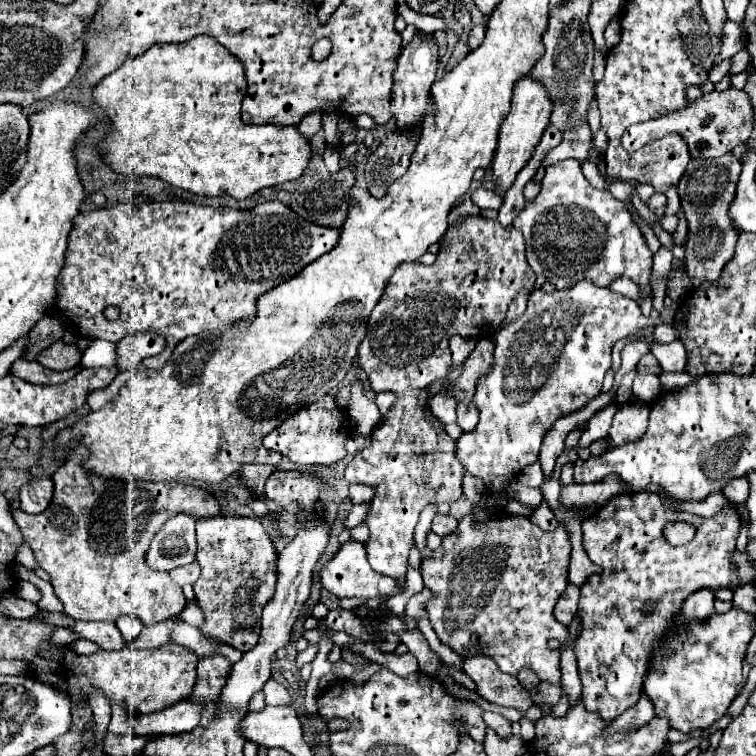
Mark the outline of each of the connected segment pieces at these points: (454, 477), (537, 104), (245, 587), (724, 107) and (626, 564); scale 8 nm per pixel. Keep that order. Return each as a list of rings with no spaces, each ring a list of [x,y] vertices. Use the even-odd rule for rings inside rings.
[[[468,216],[464,220],[460,220],[458,224],[452,224],[446,234],[440,238],[440,252],[438,252],[438,262],[434,262],[432,266],[424,266],[420,262],[404,262],[400,264],[400,268],[396,268],[396,272],[390,276],[388,284],[386,284],[386,292],[370,314],[370,320],[368,320],[368,330],[366,330],[366,336],[364,340],[360,342],[360,348],[358,348],[358,364],[360,368],[364,370],[364,374],[368,376],[368,382],[370,382],[370,388],[378,394],[378,392],[394,392],[396,394],[396,400],[394,404],[390,406],[388,413],[382,417],[382,422],[376,426],[376,430],[372,432],[372,440],[370,440],[370,446],[366,446],[364,450],[360,450],[352,462],[348,464],[346,468],[346,480],[350,484],[368,484],[368,486],[374,486],[376,488],[376,494],[374,498],[370,500],[370,508],[368,508],[368,514],[364,518],[364,524],[368,526],[370,534],[368,534],[368,540],[364,542],[364,548],[366,548],[366,556],[368,556],[368,562],[370,566],[380,572],[380,574],[388,574],[390,578],[396,580],[396,584],[404,584],[404,578],[406,578],[406,570],[408,570],[408,554],[410,554],[410,548],[412,548],[412,534],[414,534],[414,528],[418,524],[418,516],[420,512],[424,510],[424,506],[428,504],[440,504],[440,502],[456,502],[464,492],[462,492],[462,476],[464,476],[464,468],[460,468],[460,464],[456,464],[456,456],[454,456],[454,450],[456,450],[456,442],[444,432],[444,426],[442,422],[438,420],[428,420],[426,418],[426,408],[428,408],[428,386],[446,378],[448,370],[450,370],[450,348],[448,348],[448,340],[450,336],[458,334],[458,336],[470,336],[470,338],[494,338],[494,334],[502,328],[504,324],[504,318],[506,318],[506,312],[508,312],[508,304],[512,302],[512,298],[520,292],[520,290],[528,290],[532,292],[534,290],[534,282],[536,282],[536,274],[532,272],[532,268],[528,266],[526,262],[526,250],[524,250],[524,238],[520,236],[520,232],[516,232],[516,228],[504,228],[500,226],[498,220],[488,220],[488,218],[482,218],[482,216]]]
[[[524,76],[520,80],[520,84],[516,84],[512,108],[510,108],[510,114],[506,116],[506,120],[502,122],[498,150],[496,150],[496,158],[492,162],[492,178],[496,184],[494,192],[498,196],[504,196],[508,192],[508,188],[514,184],[518,172],[532,158],[534,148],[538,146],[546,126],[550,124],[550,112],[552,112],[552,102],[548,100],[548,92],[544,92],[544,86],[540,82],[534,82],[532,76]]]
[[[216,516],[196,522],[196,562],[202,570],[200,578],[194,584],[194,602],[204,612],[204,624],[200,626],[200,632],[206,638],[230,644],[232,648],[240,652],[248,652],[256,646],[256,636],[260,634],[260,608],[272,598],[272,592],[276,590],[276,548],[266,534],[262,522],[258,518],[240,518],[240,516]]]
[[[728,88],[724,92],[714,90],[710,94],[704,94],[700,100],[688,104],[680,112],[672,112],[670,116],[656,118],[650,122],[640,122],[626,128],[622,136],[622,146],[626,150],[638,150],[648,142],[666,136],[668,132],[680,132],[680,136],[684,136],[684,140],[690,146],[692,158],[720,158],[728,154],[734,146],[744,144],[750,138],[754,128],[752,108],[754,106],[744,90],[736,90],[736,88]]]
[[[642,492],[640,496],[618,494],[582,522],[584,548],[588,558],[598,568],[580,588],[578,614],[582,620],[582,630],[578,632],[574,648],[582,680],[582,702],[588,712],[594,712],[608,722],[640,700],[644,668],[648,664],[650,650],[654,650],[656,640],[668,632],[674,612],[682,608],[690,592],[696,592],[696,588],[736,588],[736,572],[732,572],[728,556],[732,556],[736,550],[740,524],[742,520],[734,506],[724,508],[712,518],[700,518],[688,512],[666,510],[662,498],[654,492]],[[668,522],[690,522],[696,528],[694,540],[682,548],[670,546],[662,534]]]

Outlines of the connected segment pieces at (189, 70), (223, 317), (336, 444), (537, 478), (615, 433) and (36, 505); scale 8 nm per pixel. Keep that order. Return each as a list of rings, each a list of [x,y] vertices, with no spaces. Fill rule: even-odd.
[[[198,36],[184,44],[156,44],[138,58],[130,58],[94,86],[94,102],[110,120],[110,132],[100,140],[98,152],[114,172],[160,178],[198,196],[228,194],[236,200],[244,200],[262,188],[296,180],[312,158],[310,142],[298,128],[244,124],[240,118],[244,94],[246,76],[242,64],[210,36]]]
[[[278,200],[258,204],[252,210],[196,206],[196,204],[190,204],[190,202],[150,202],[150,204],[136,204],[136,206],[134,204],[118,204],[118,206],[112,206],[112,208],[96,208],[96,210],[90,210],[86,214],[80,212],[74,218],[74,222],[72,222],[72,230],[70,230],[70,236],[68,236],[68,250],[66,250],[66,258],[64,258],[64,268],[58,274],[58,290],[56,290],[54,306],[48,310],[48,314],[58,318],[62,322],[62,326],[64,326],[64,330],[72,332],[76,338],[96,336],[100,340],[108,340],[108,342],[118,344],[124,336],[134,334],[134,332],[156,332],[156,334],[162,334],[166,340],[166,348],[158,356],[148,357],[142,361],[142,364],[146,367],[160,370],[168,362],[168,358],[170,358],[172,350],[176,348],[176,344],[182,342],[184,338],[194,336],[194,334],[206,334],[206,336],[220,334],[222,330],[232,328],[236,322],[252,322],[256,318],[256,300],[258,300],[258,296],[262,296],[268,290],[276,288],[278,284],[290,280],[304,266],[308,266],[316,258],[320,258],[322,254],[330,252],[336,246],[338,236],[340,236],[340,230],[310,224],[308,220],[300,218],[296,212],[292,212],[288,206],[284,206]],[[106,306],[120,308],[118,320],[108,322],[104,318],[104,308]]]
[[[322,396],[312,404],[292,412],[276,430],[272,430],[268,436],[262,438],[262,444],[268,450],[282,454],[294,464],[330,466],[346,458],[346,450],[344,450],[346,438],[348,438],[348,428],[346,424],[340,424],[340,408],[334,406],[332,396]]]
[[[534,462],[534,464],[526,466],[526,468],[520,472],[518,482],[526,484],[526,486],[532,486],[532,488],[538,488],[538,486],[544,482],[544,474],[542,474],[542,470],[540,470],[540,464]]]
[[[626,406],[626,414],[622,410],[616,412],[612,428],[608,432],[610,442],[614,444],[626,444],[628,440],[636,440],[646,432],[648,426],[648,406]]]
[[[50,478],[32,480],[20,490],[20,510],[28,514],[40,514],[48,508],[54,496],[54,482]]]

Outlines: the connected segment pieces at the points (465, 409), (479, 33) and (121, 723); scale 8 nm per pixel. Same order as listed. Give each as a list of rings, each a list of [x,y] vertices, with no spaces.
[[[458,404],[458,426],[464,432],[472,432],[478,424],[478,412],[474,404]]]
[[[484,24],[474,26],[474,28],[470,30],[470,34],[468,34],[468,52],[476,50],[476,48],[482,44],[484,36],[486,36],[486,26],[484,26]]]
[[[112,706],[112,716],[110,726],[108,726],[108,732],[112,732],[114,736],[124,736],[124,734],[132,734],[132,726],[128,722],[128,716],[124,712],[124,708],[118,706]]]

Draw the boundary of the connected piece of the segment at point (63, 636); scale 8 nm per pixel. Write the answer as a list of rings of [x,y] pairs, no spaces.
[[[56,628],[52,636],[52,644],[60,644],[60,646],[70,646],[76,640],[78,640],[78,634],[68,632],[68,628]]]

